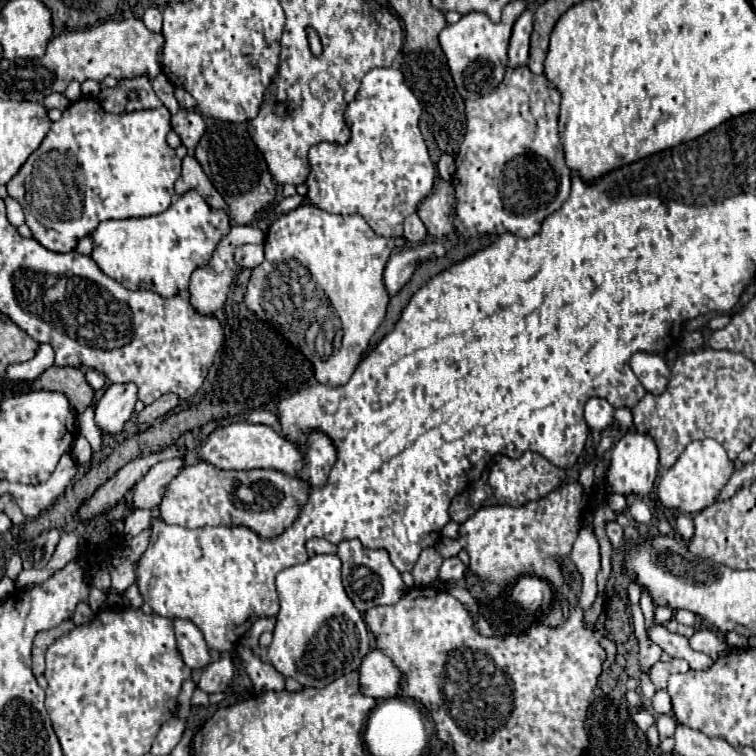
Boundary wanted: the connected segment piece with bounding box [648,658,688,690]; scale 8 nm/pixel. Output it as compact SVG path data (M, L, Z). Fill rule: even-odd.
M678 658L668 660L668 662L656 662L650 666L648 676L650 676L652 684L656 686L656 690L664 690L670 674L674 674L674 672L688 672L688 662L678 660Z

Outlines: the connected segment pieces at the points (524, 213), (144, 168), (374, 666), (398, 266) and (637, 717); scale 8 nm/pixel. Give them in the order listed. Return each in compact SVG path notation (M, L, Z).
M522 66L522 68L508 68L506 70L506 76L502 80L502 84L486 94L484 98L478 98L478 100L466 100L466 134L464 134L464 140L460 144L460 150L456 154L456 172L454 172L454 194L456 194L456 220L454 220L454 228L462 234L462 236L476 236L476 234L504 234L504 232L510 232L518 238L530 238L534 234L540 232L540 224L542 220L546 220L546 216L550 216L552 212L556 212L564 202L566 198L570 196L570 168L566 166L564 162L564 152L562 152L562 144L560 144L560 134L558 134L558 106L560 106L560 94L548 86L548 80L546 76L538 76L538 74L532 74L528 70L528 66Z
M82 98L82 100L74 102L74 104L70 104L70 106L62 112L62 118L52 124L52 128L50 128L48 136L44 138L44 142L40 144L40 148L24 162L24 166L18 170L18 174L6 184L6 186L8 186L8 194L10 194L12 198L16 198L16 200L22 204L22 208L38 220L38 224L42 224L42 226L30 226L30 222L26 222L28 228L32 230L32 236L34 236L44 248L48 248L48 250L52 250L52 252L70 252L70 250L76 248L76 244L78 244L80 238L90 236L90 234L94 232L94 228L96 228L100 222L104 222L104 220L110 220L110 218L152 216L152 214L164 212L164 210L170 206L172 196L174 196L174 182L176 182L176 178L180 176L180 160L176 158L176 152L174 152L174 150L168 146L168 142L166 142L166 134L168 134L170 130L172 130L172 128L170 128L170 112L168 112L168 108L164 108L164 106L160 106L160 108L156 108L156 110L140 110L140 112L130 112L130 114L120 114L120 116L118 116L118 114L108 114L108 112L104 112L102 106L98 104L98 100L94 100L94 98Z
M380 650L368 652L360 664L360 690L372 698L394 698L400 692L398 666Z
M438 242L424 244L420 248L404 248L390 256L386 268L384 268L384 286L390 296L398 294L400 288L410 280L412 272L416 270L418 258L438 258L444 256L444 248Z
M640 710L640 712L636 712L634 716L632 716L632 720L638 724L638 728L642 728L644 732L652 726L652 722L654 722L654 716L648 712L648 710Z

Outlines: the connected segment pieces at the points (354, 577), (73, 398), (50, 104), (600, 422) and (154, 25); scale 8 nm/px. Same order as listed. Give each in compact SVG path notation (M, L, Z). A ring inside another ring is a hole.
M344 540L338 544L338 556L342 560L342 580L344 580L346 594L350 596L350 600L360 612L366 612L374 606L396 604L406 594L402 576L390 562L390 556L386 550L382 548L370 550L370 548L364 548L358 540Z
M50 366L34 380L32 388L56 390L56 392L66 394L68 400L70 400L70 406L78 414L84 412L94 400L94 390L88 386L88 382L84 378L84 372L80 368Z
M54 92L54 94L50 94L50 96L44 98L44 106L46 106L48 110L50 110L50 108L64 110L68 104L70 104L70 100L66 100L66 96L60 94L60 92Z
M590 398L584 408L584 418L594 432L602 432L604 428L610 426L614 418L614 406L608 404L604 398Z
M150 6L146 12L144 12L144 24L150 32L162 32L162 12L160 8L154 8Z

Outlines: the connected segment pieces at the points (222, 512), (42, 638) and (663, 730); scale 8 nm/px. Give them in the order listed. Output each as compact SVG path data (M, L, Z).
M212 464L186 466L168 486L160 518L166 524L186 528L200 526L244 526L266 540L278 538L300 516L310 494L310 484L298 476L286 476L278 470L246 470L230 472L214 468Z
M66 620L62 622L60 626L52 628L52 630L44 630L44 632L38 632L36 638L34 638L34 648L32 648L32 672L34 676L40 676L44 674L44 654L46 654L46 648L58 640L60 636L64 636L66 632L70 632L74 628L74 622L72 620Z
M658 716L656 720L656 726L658 726L658 732L660 732L660 738L666 738L666 736L672 736L674 730L676 730L676 720L674 716Z

